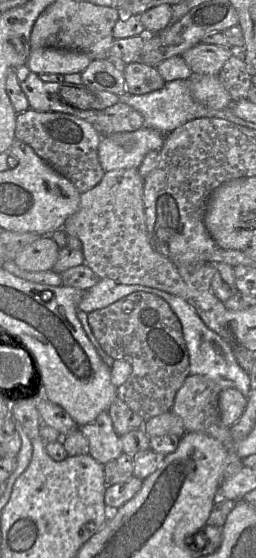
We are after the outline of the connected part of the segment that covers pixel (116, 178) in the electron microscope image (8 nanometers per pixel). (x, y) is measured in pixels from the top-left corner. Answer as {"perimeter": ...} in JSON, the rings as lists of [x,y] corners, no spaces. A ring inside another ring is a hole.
{"perimeter":[[[119,169],[106,172],[95,187],[81,193],[77,212],[63,226],[66,235],[76,237],[81,241],[84,264],[101,279],[110,279],[125,285],[156,288],[178,296],[195,308],[197,314],[208,328],[223,339],[228,339],[228,330],[225,327],[226,308],[211,290],[211,281],[216,263],[200,264],[194,272],[181,272],[170,259],[152,248],[145,224],[143,188],[144,178],[139,175],[138,169]]]}

